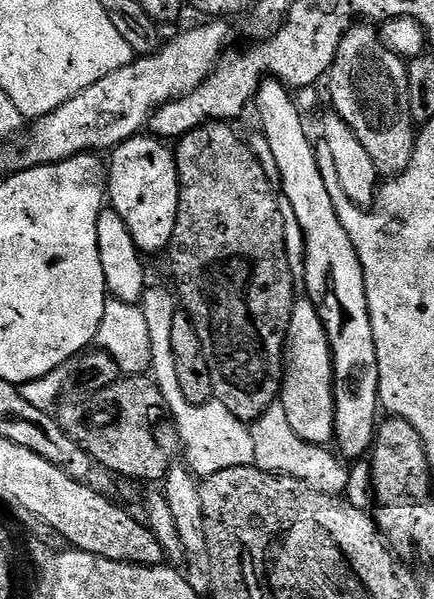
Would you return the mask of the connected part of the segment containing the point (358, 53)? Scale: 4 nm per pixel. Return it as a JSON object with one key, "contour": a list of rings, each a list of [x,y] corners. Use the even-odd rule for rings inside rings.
{"contour":[[[357,22],[341,35],[333,64],[327,73],[329,100],[337,113],[359,138],[382,177],[392,178],[409,165],[415,139],[415,121],[409,109],[406,61],[381,40],[372,23]]]}

